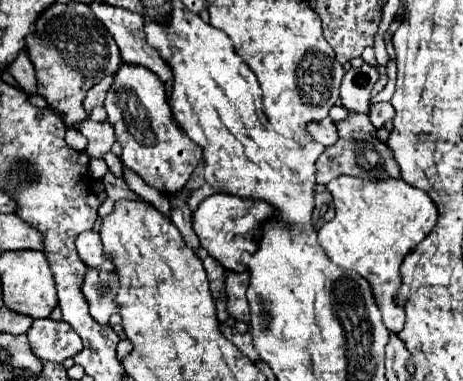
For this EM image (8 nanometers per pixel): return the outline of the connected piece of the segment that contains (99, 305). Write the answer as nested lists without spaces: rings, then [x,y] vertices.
[[[86,269],[84,281],[82,281],[82,293],[84,293],[84,299],[88,301],[90,317],[94,317],[94,321],[98,321],[100,325],[108,323],[110,315],[118,313],[118,305],[114,301],[118,285],[120,281],[114,271],[104,273],[98,269]]]

